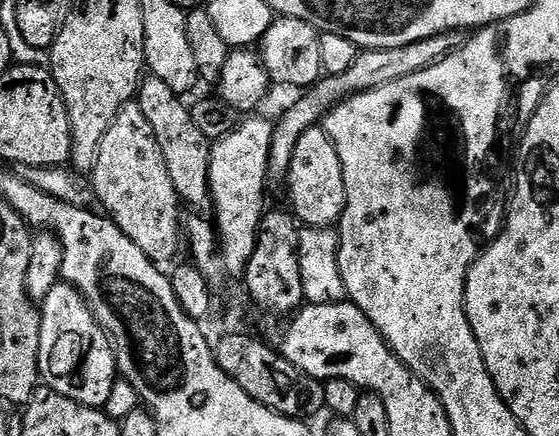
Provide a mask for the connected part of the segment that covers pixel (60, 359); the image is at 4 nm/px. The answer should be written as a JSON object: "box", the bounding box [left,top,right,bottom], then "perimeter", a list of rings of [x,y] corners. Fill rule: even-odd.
{"box":[39,281,117,408],"perimeter":[[[62,281],[41,300],[39,373],[48,388],[86,407],[106,408],[117,383],[111,340],[76,287]]]}

